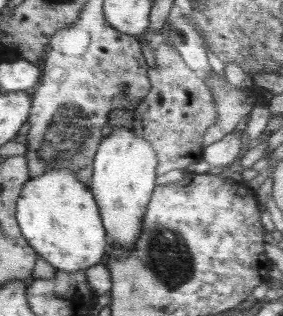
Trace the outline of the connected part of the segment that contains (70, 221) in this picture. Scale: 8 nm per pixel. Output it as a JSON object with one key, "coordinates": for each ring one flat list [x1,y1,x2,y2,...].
{"coordinates":[[49,170,43,176,31,177,17,202,16,221,37,255,56,270,86,270,101,263,107,253,107,231,95,196,89,186,80,183,68,170]]}

